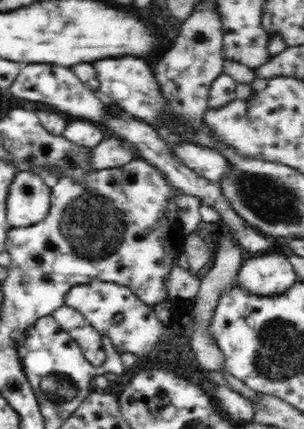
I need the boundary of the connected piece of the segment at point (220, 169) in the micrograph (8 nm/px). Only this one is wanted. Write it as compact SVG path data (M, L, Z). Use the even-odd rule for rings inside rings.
M193 143L177 144L171 150L187 167L214 184L219 185L232 172L228 160L216 149Z

